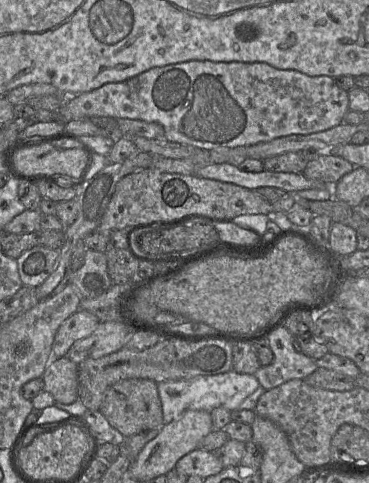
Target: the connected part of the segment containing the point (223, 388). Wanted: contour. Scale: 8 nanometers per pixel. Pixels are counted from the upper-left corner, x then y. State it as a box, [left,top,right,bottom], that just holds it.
[157,370,265,424]

